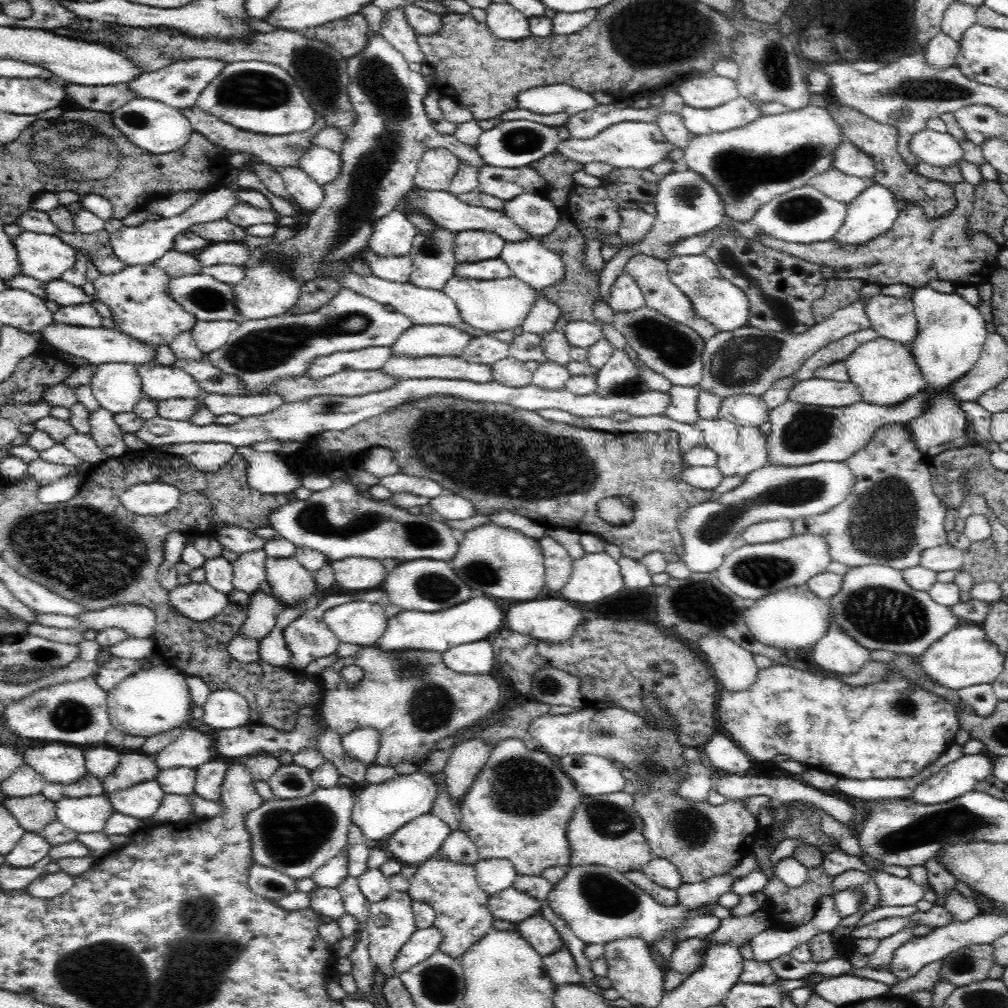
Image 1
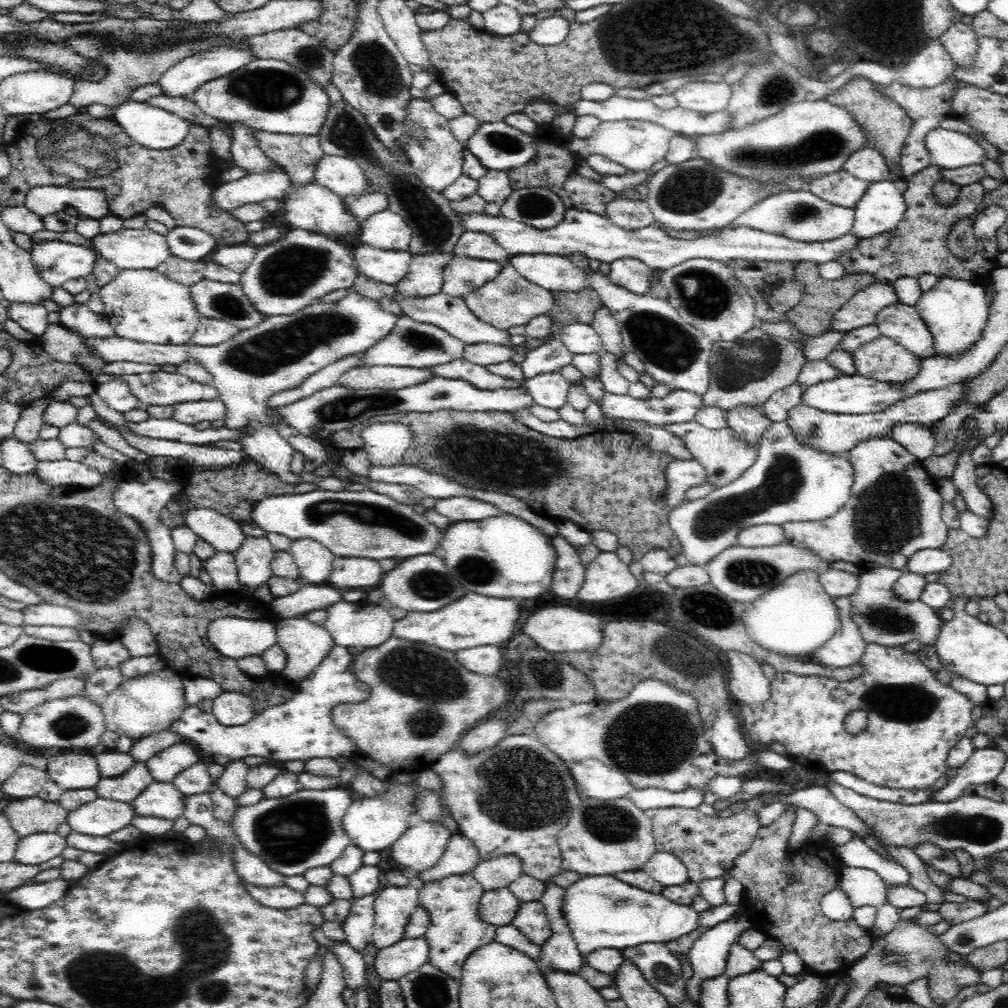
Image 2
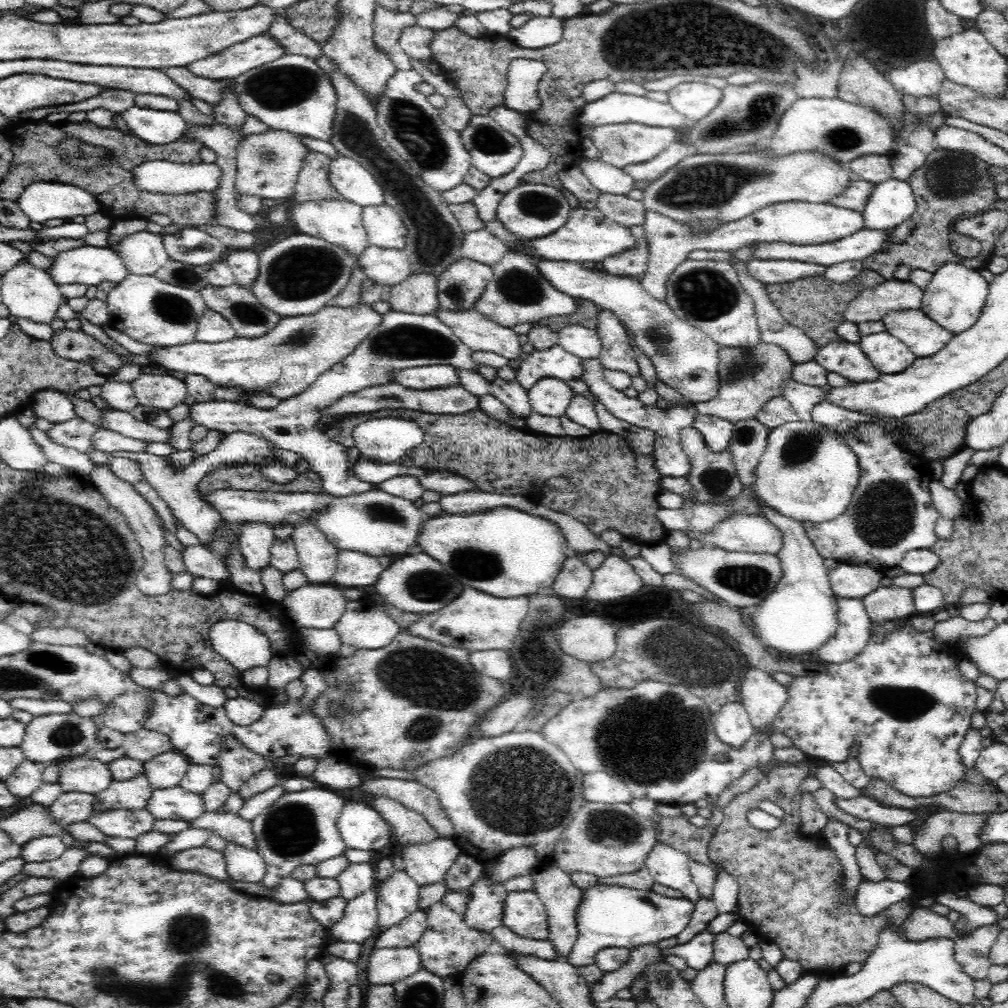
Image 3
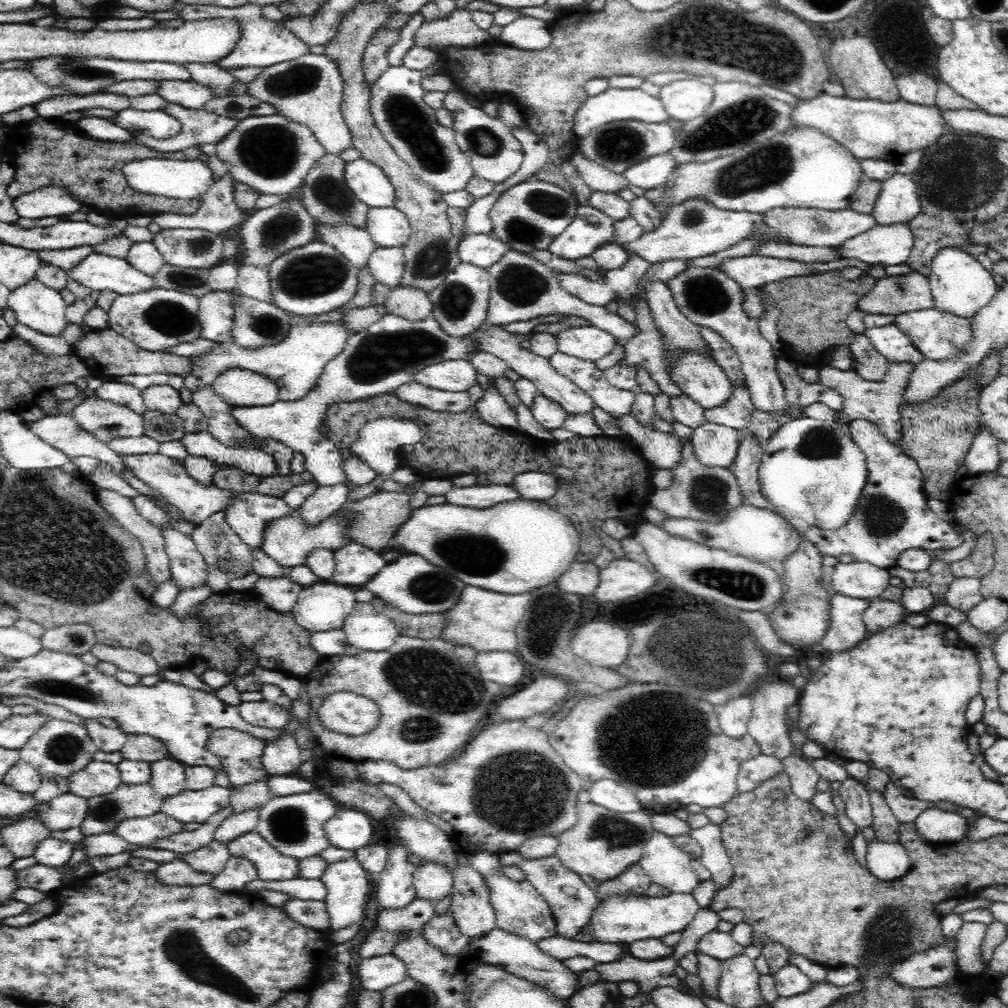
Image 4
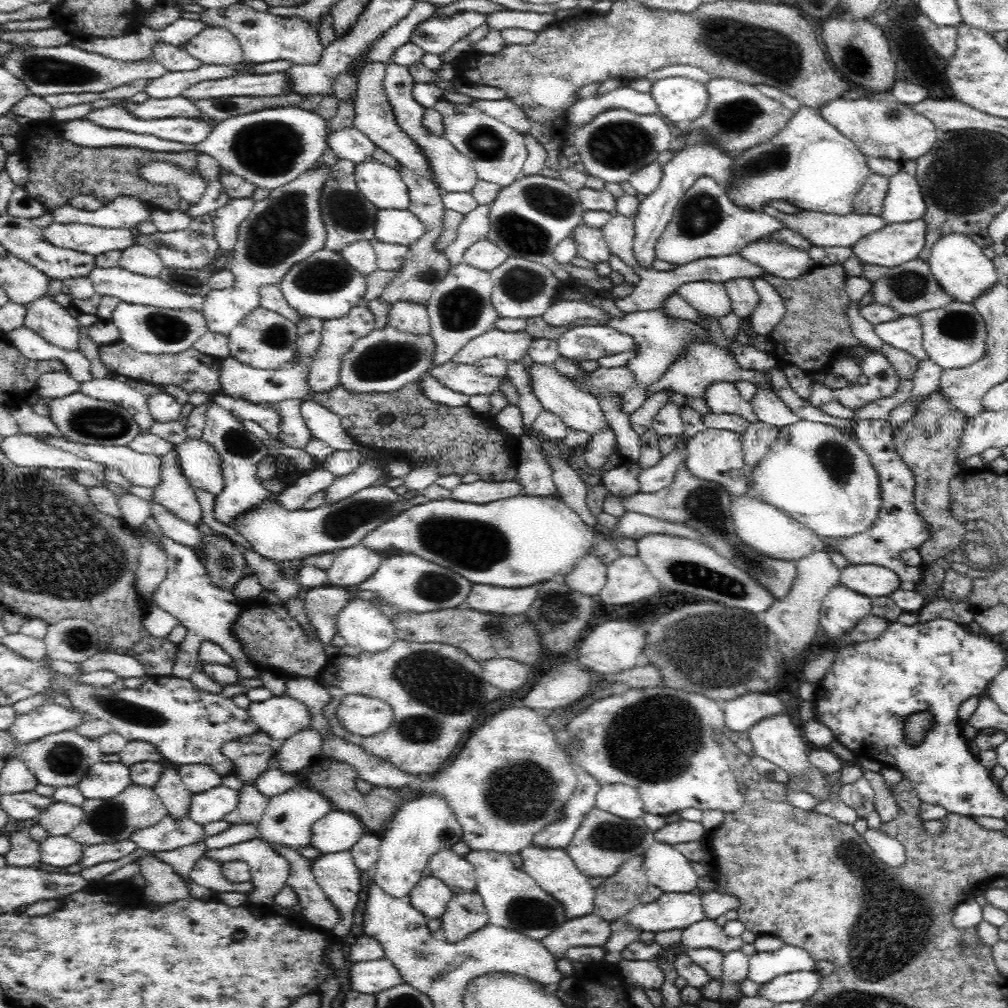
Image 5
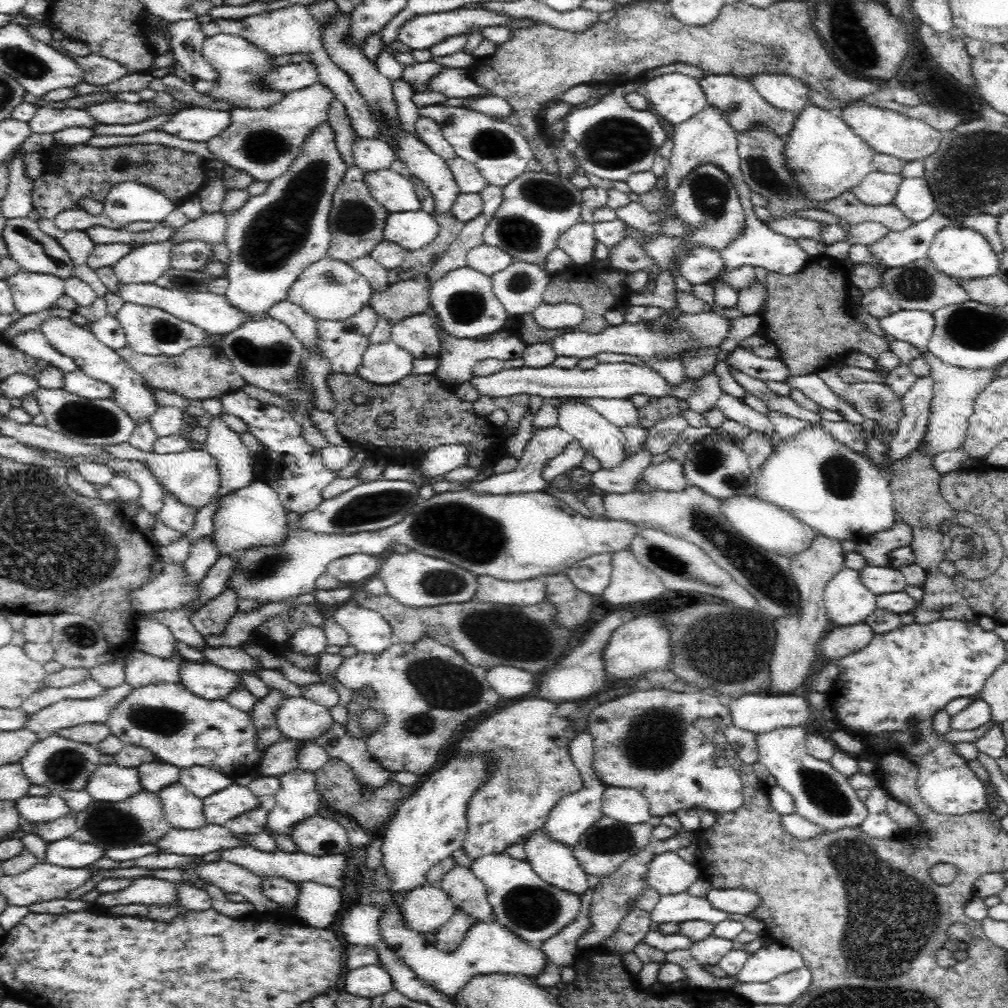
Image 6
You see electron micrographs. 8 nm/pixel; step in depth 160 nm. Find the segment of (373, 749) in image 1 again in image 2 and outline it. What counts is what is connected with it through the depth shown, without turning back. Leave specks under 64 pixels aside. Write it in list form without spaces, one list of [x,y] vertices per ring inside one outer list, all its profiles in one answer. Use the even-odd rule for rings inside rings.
[[[334,645],[330,652],[322,659],[322,662],[311,672],[295,689],[295,693],[290,700],[282,704],[270,707],[262,712],[256,712],[246,724],[240,726],[224,726],[220,724],[211,712],[204,712],[197,704],[188,704],[182,710],[182,716],[176,718],[174,722],[168,724],[168,729],[176,733],[182,742],[190,743],[198,751],[198,755],[203,762],[226,765],[230,760],[236,758],[243,759],[245,756],[262,756],[271,762],[282,760],[302,760],[307,761],[313,758],[333,758],[352,757],[356,754],[354,741],[348,739],[338,731],[332,722],[332,708],[342,703],[360,703],[369,697],[369,686],[358,680],[350,672],[352,655],[345,646]]]

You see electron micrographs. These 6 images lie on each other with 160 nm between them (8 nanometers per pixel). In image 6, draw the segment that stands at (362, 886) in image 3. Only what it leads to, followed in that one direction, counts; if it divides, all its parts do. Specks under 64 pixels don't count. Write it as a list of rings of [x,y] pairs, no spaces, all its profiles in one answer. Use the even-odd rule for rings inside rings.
[[[250,845],[223,850],[218,859],[246,868],[246,870],[262,880],[280,877],[295,883],[312,881],[326,886],[333,886],[339,890],[342,889],[342,874],[344,874],[344,866],[346,866],[346,858],[342,854],[314,856],[300,851],[284,852],[274,850],[274,852],[262,852]]]

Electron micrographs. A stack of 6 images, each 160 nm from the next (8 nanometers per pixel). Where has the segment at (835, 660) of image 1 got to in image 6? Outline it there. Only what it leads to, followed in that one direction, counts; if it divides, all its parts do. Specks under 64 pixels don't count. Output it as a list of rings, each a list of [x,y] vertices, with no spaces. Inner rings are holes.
[[[844,568],[832,576],[823,592],[830,620],[840,626],[863,623],[877,609],[876,595],[860,580],[860,572]]]

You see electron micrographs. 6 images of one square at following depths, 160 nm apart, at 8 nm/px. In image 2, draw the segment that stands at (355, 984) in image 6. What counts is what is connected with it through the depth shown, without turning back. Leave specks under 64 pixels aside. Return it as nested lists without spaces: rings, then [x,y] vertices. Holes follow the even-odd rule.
[[[424,937],[400,939],[392,946],[377,950],[374,968],[380,980],[396,981],[415,972],[428,960],[428,941]]]

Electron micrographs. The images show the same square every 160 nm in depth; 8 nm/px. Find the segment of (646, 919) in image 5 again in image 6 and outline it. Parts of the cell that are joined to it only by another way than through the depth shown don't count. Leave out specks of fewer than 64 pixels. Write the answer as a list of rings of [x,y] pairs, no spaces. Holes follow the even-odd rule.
[[[679,892],[662,896],[649,912],[652,922],[686,922],[686,920],[702,920],[710,924],[718,924],[728,918],[728,912],[716,910],[707,897],[690,896],[687,892]]]

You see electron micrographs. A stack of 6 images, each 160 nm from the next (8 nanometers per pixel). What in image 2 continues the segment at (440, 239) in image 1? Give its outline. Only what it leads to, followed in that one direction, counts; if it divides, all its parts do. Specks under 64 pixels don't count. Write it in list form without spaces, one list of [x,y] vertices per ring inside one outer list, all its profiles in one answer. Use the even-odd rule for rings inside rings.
[[[426,253],[411,257],[409,272],[394,286],[405,298],[430,298],[441,293],[443,270],[454,254]]]

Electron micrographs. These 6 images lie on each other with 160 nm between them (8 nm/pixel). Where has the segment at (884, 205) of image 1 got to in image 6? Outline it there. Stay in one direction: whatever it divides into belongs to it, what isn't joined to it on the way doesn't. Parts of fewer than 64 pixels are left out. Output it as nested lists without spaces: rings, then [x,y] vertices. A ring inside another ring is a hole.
[[[904,177],[893,203],[914,223],[926,220],[937,211],[936,201],[924,177]]]

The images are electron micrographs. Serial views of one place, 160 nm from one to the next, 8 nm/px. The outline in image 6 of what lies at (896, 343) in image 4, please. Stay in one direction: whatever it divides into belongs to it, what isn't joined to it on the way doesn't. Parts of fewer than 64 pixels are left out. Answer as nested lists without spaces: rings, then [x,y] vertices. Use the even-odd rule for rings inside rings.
[[[902,309],[881,318],[879,322],[885,333],[892,334],[898,340],[909,342],[921,351],[927,348],[936,324],[932,312]]]

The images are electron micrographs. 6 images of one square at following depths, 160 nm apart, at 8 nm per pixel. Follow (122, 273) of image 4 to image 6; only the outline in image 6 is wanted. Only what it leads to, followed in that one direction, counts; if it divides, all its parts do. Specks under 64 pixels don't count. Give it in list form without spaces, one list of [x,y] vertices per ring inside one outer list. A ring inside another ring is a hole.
[[[120,283],[119,285],[118,295],[120,295],[119,298],[124,300],[125,303],[130,302],[132,304],[159,308],[184,322],[196,325],[206,333],[206,336],[230,334],[248,321],[255,321],[256,319],[268,317],[267,313],[246,314],[245,312],[238,310],[235,306],[232,306],[228,299],[226,299],[226,296],[219,296],[209,291],[170,291],[166,288],[159,288],[158,286],[155,286],[154,283],[128,284],[128,286]]]

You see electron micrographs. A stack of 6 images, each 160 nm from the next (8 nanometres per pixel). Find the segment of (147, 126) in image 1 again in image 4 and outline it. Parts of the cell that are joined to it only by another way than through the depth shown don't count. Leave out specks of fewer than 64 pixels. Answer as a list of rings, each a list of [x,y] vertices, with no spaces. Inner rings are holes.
[[[131,106],[115,112],[110,117],[110,122],[144,136],[152,136],[156,140],[166,140],[178,136],[181,124],[173,116],[160,110],[142,111],[134,110]]]

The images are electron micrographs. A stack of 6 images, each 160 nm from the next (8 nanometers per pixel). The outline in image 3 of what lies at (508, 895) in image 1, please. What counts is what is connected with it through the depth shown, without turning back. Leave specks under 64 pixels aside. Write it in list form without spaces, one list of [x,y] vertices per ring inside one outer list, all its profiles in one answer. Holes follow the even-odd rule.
[[[484,874],[480,875],[468,888],[464,923],[472,929],[487,933],[500,926],[506,892],[502,883]]]

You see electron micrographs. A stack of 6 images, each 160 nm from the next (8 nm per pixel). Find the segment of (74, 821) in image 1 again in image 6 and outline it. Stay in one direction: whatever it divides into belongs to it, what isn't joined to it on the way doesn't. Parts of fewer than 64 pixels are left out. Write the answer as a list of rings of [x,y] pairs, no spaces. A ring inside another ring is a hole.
[[[208,823],[196,830],[178,830],[171,826],[167,835],[157,840],[155,845],[178,856],[204,856],[249,844],[226,827]]]

